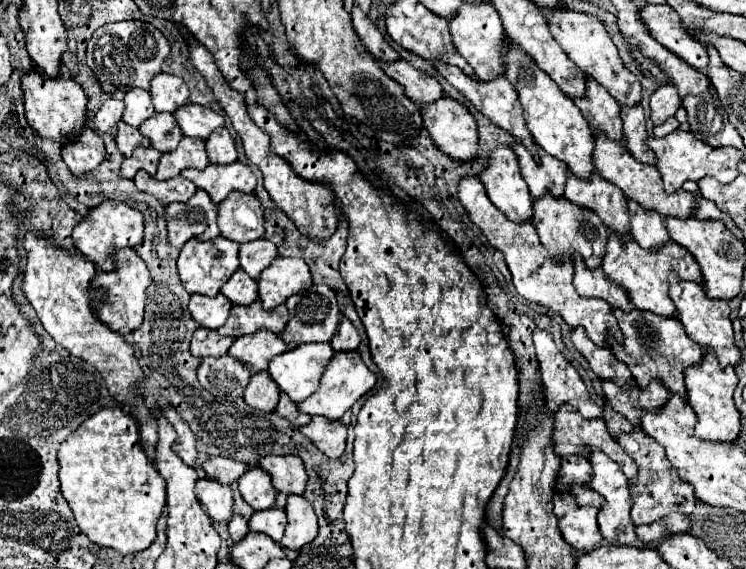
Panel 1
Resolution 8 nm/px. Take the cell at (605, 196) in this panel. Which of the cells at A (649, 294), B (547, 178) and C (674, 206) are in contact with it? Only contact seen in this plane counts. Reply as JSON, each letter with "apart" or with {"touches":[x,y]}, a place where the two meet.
{"A":{"touches":[620,238]},"B":{"touches":[565,184]},"C":{"touches":[612,184]}}

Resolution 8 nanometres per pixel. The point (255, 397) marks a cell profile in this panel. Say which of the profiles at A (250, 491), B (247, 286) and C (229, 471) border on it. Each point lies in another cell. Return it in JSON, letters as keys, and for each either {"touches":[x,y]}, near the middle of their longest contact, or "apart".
{"A":"apart","B":"apart","C":"apart"}

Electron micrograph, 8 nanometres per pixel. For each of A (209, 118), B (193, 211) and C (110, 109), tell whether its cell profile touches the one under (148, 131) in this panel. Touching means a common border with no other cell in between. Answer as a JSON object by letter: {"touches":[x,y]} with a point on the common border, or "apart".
{"A":{"touches":[178,125]},"B":"apart","C":"apart"}

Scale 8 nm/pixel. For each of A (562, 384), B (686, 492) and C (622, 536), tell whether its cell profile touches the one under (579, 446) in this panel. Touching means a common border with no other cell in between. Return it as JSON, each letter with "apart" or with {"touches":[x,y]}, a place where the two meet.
{"A":{"touches":[576,410]},"B":{"touches":[628,456]},"C":{"touches":[610,458]}}

